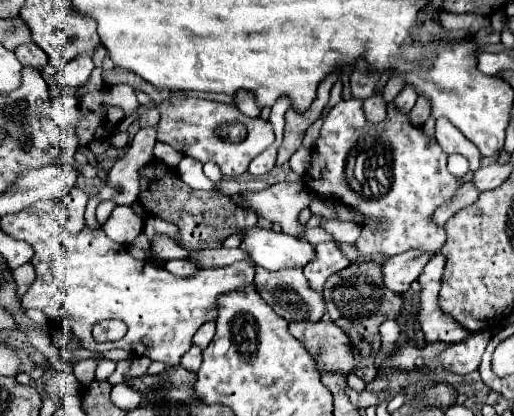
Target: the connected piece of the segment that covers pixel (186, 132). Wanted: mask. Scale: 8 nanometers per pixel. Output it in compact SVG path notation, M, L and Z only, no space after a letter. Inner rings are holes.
M183 98L175 102L163 102L157 106L161 112L159 120L159 140L173 146L175 150L183 152L185 156L191 156L199 162L215 162L225 178L237 178L241 176L249 162L261 154L265 148L269 148L275 142L273 124L263 118L247 118L241 114L233 104L225 102L213 102L213 100L201 100L201 98ZM229 122L241 122L247 128L247 138L241 142L229 142L223 140L217 130L223 124Z

